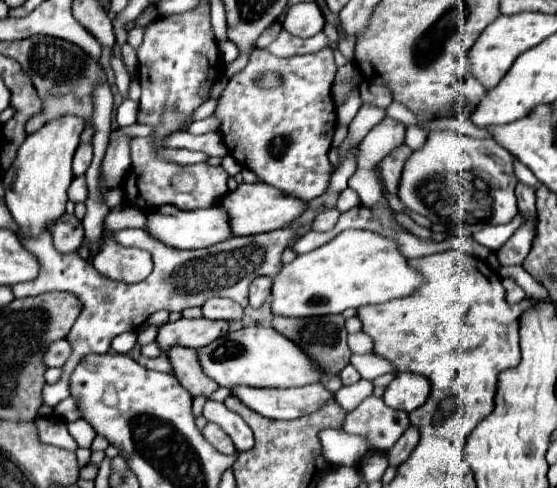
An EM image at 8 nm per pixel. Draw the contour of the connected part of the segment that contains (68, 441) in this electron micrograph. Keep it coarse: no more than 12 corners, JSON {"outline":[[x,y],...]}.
{"outline":[[58,415],[36,417],[38,439],[76,451],[78,445]]}

